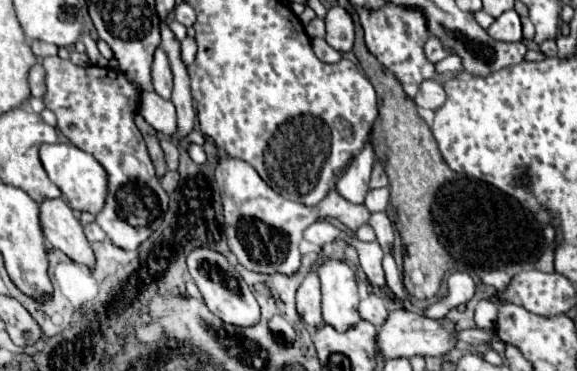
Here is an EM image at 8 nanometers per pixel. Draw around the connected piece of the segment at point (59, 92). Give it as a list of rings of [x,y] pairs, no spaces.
[[[59,56],[45,58],[45,106],[55,112],[57,128],[81,150],[93,154],[109,176],[109,194],[97,224],[111,242],[123,250],[137,250],[163,222],[167,212],[167,192],[161,188],[147,146],[135,126],[139,88],[123,72],[99,66],[77,66]]]

